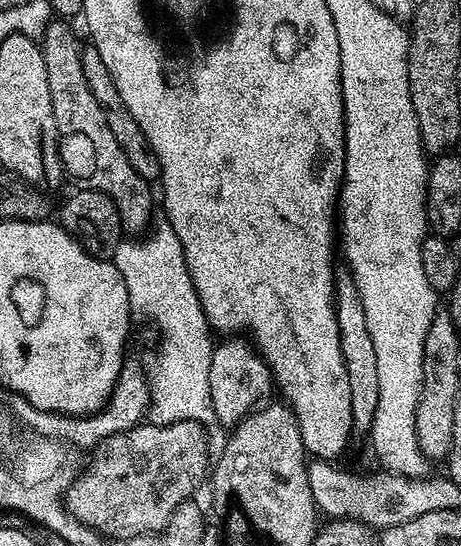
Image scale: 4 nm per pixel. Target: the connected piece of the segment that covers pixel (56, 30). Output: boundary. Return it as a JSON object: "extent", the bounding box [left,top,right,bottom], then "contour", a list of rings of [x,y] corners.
{"extent":[41,20,157,234],"contour":[[[52,20],[41,38],[43,58],[47,64],[47,74],[49,75],[49,95],[53,99],[55,131],[59,142],[59,162],[63,165],[64,174],[76,181],[76,186],[97,189],[100,193],[109,195],[109,199],[113,199],[123,224],[124,234],[146,234],[153,221],[151,208],[154,205],[156,208],[157,205],[156,198],[155,201],[151,198],[152,186],[145,179],[141,179],[141,175],[137,175],[137,171],[133,171],[133,167],[129,167],[129,159],[117,143],[117,139],[107,122],[105,111],[99,106],[97,99],[93,99],[93,93],[89,91],[83,70],[84,46],[79,45],[78,35],[67,25],[70,24],[66,20]]]}

